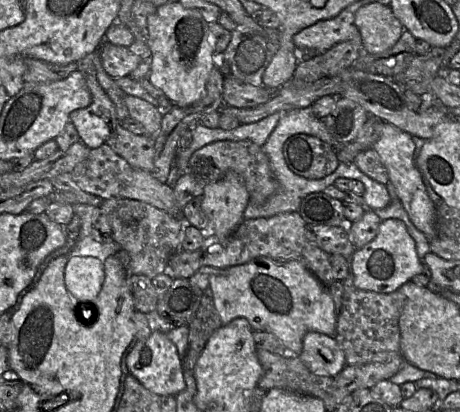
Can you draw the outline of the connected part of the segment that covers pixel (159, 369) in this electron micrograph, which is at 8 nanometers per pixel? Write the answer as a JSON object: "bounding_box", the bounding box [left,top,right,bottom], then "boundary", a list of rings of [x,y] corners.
{"bounding_box":[126,331,186,396],"boundary":[[[161,331],[137,342],[126,358],[129,374],[134,376],[146,389],[158,396],[174,395],[186,388],[181,357],[176,345]]]}

